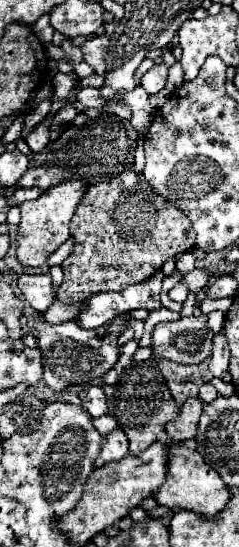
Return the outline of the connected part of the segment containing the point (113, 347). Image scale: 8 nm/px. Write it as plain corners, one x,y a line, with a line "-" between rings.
42,316
36,320
38,336
38,348
42,352
42,364
44,364
44,380
52,390
64,390
74,384
84,384
94,378
104,376
116,362
118,362
118,336
128,328
128,318
118,316
112,324
112,330
108,336
98,338
96,330
84,330
78,328
76,320
62,322
58,326
50,326

